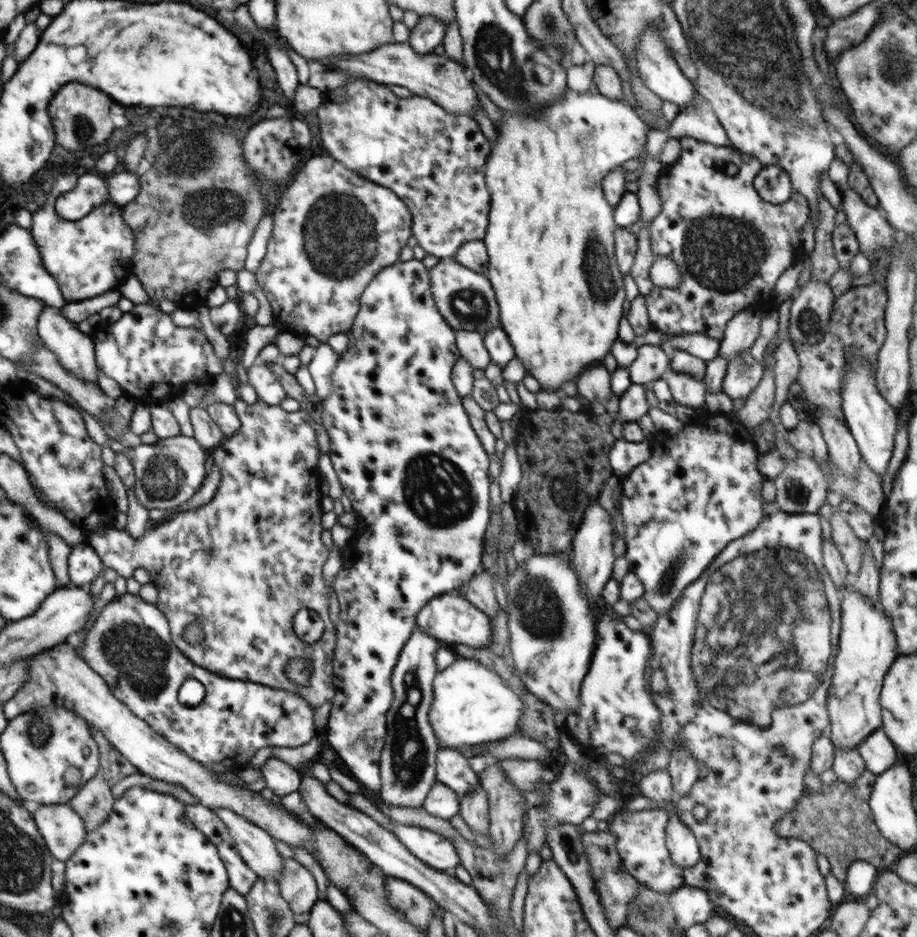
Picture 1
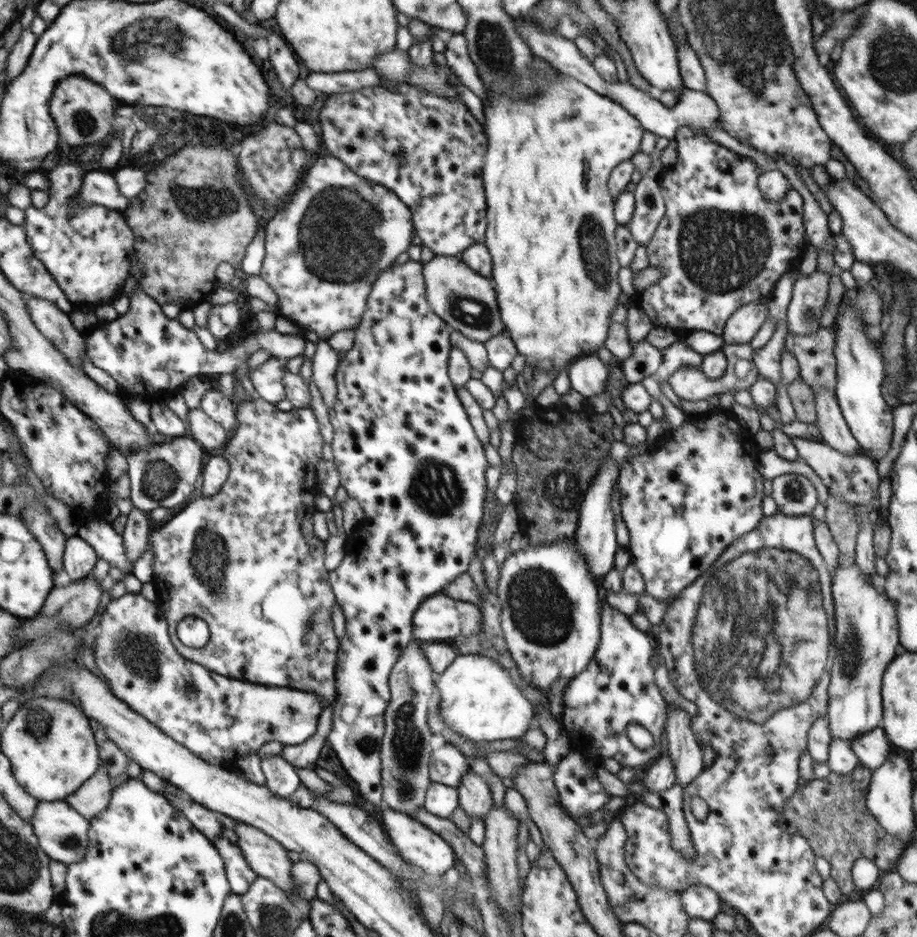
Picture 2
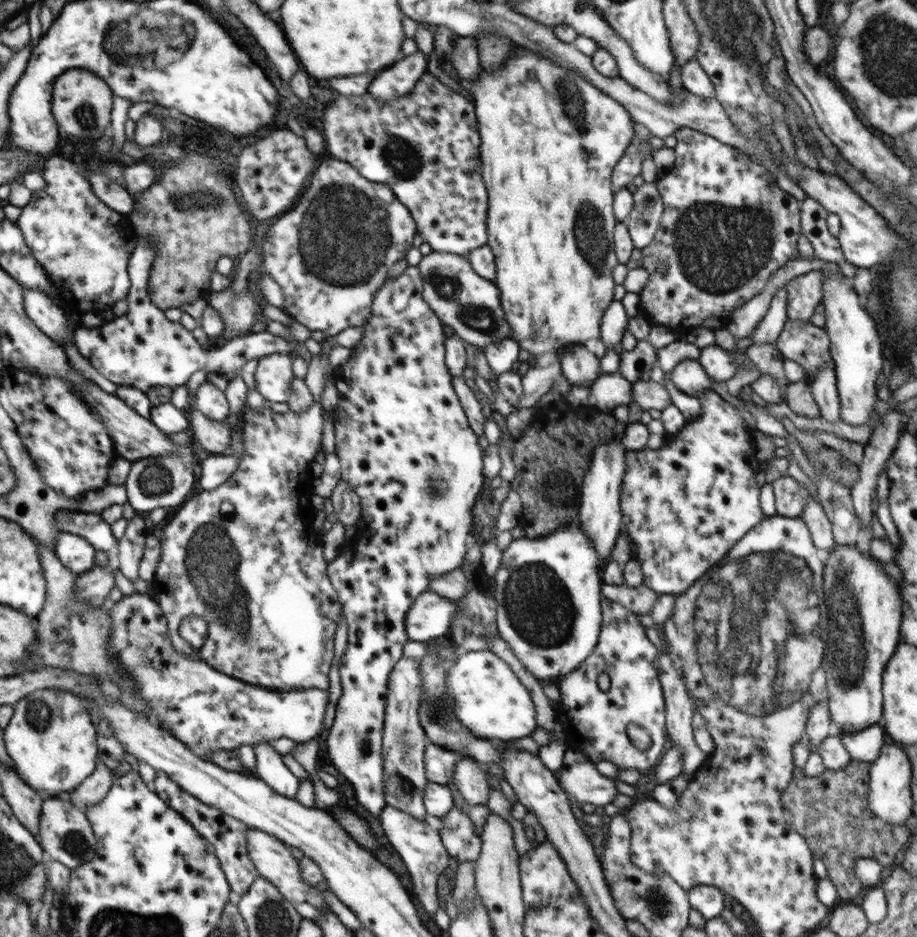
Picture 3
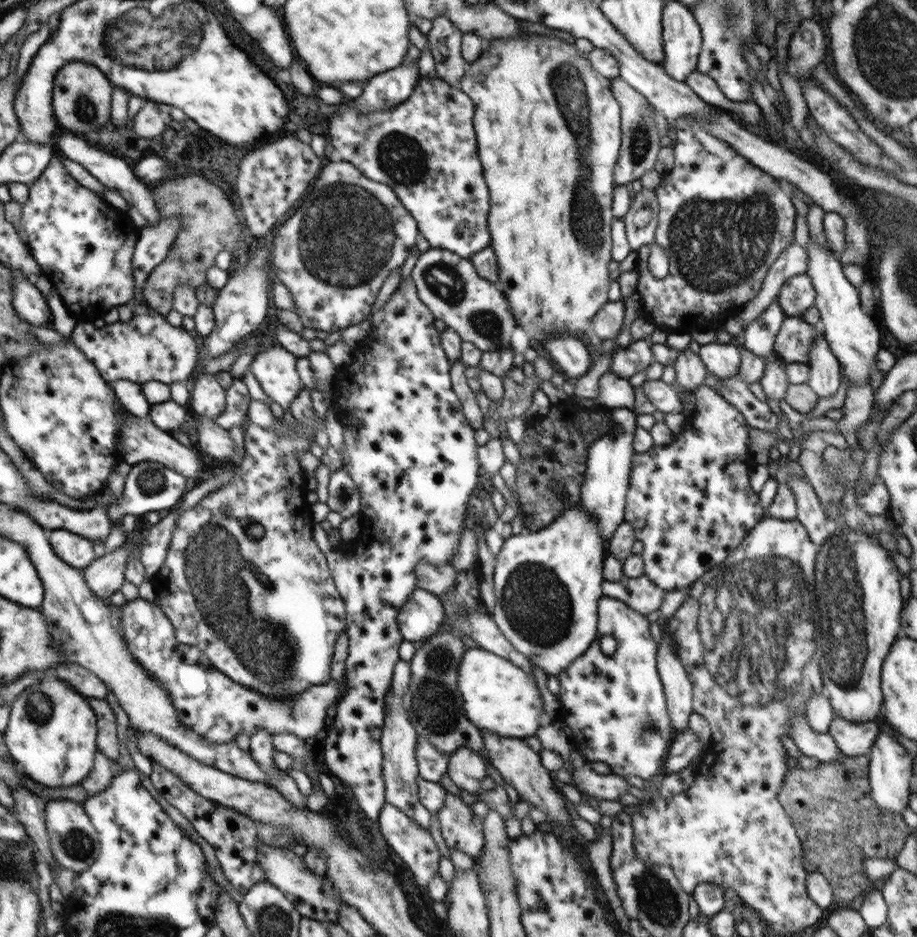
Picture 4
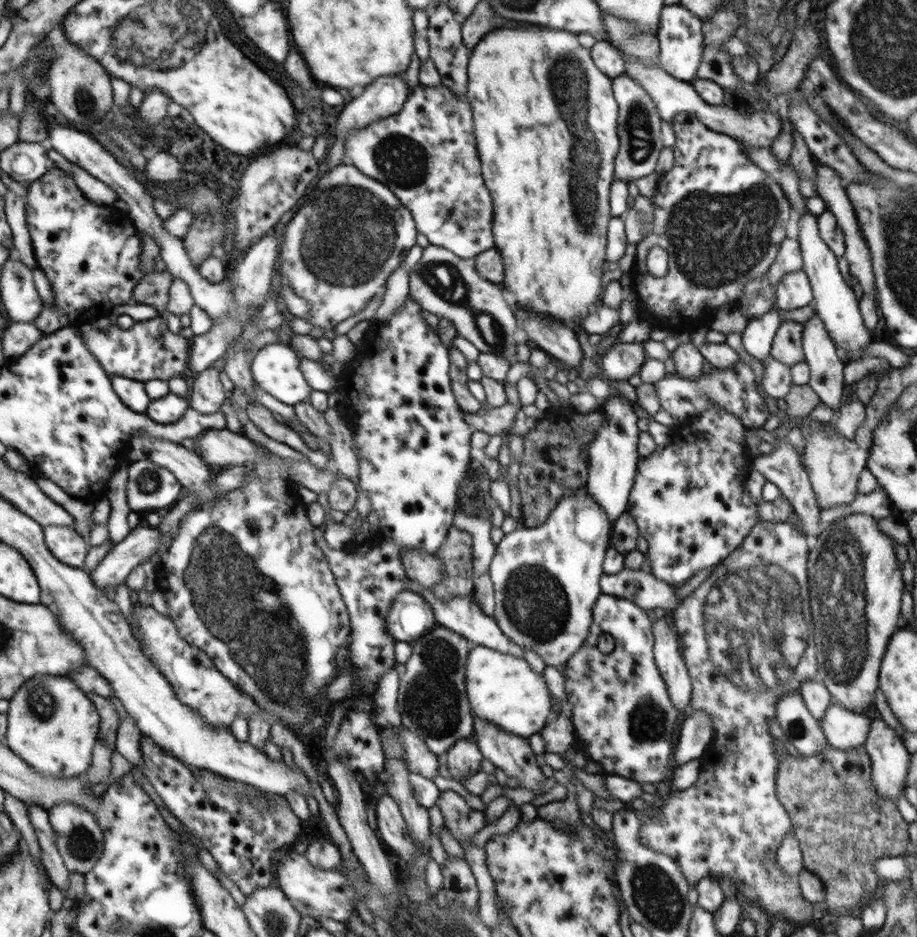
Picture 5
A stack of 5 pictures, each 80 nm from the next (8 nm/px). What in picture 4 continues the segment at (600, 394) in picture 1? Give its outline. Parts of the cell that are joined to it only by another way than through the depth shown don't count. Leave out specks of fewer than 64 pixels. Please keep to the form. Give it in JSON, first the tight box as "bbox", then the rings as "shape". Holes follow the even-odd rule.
{"bbox":[542,335,592,381],"shape":[[[572,335],[546,337],[542,345],[560,366],[566,379],[576,381],[589,372],[592,365],[590,349],[580,337]]]}

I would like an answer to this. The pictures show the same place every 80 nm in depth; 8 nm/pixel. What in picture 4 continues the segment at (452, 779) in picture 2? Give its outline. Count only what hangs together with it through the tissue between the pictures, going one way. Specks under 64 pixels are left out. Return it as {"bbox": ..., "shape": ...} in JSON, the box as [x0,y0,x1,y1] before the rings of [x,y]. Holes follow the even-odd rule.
{"bbox":[417,737,449,783],"shape":[[[419,737],[417,740],[417,761],[419,776],[424,780],[438,783],[448,770],[449,758],[444,756],[428,739]]]}

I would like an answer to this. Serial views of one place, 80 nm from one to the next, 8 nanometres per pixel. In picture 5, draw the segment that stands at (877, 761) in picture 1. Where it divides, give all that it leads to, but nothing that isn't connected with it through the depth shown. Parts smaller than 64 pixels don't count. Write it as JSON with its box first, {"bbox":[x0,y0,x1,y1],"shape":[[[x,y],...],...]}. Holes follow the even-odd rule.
{"bbox":[818,698,871,750],"shape":[[[831,698],[830,706],[818,724],[831,746],[840,750],[850,750],[865,744],[871,720],[862,713],[846,710]]]}

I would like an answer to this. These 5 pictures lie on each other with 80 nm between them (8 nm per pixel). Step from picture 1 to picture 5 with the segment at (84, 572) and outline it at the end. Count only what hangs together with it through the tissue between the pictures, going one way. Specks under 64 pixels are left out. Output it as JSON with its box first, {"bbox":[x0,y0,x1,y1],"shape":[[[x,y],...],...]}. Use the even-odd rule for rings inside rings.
{"bbox":[45,526,90,568],"shape":[[[45,526],[45,542],[53,555],[68,566],[84,568],[90,547],[84,536],[67,526]]]}

